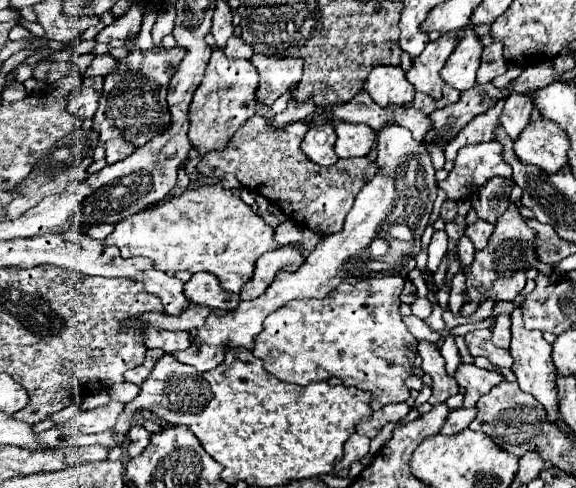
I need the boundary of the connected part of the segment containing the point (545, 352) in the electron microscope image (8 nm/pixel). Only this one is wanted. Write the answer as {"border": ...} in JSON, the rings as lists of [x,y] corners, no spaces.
{"border":[[[516,308],[512,312],[512,342],[510,342],[510,354],[514,358],[512,372],[516,374],[516,382],[520,384],[522,392],[530,392],[548,412],[548,418],[552,422],[560,422],[558,412],[558,388],[556,388],[556,372],[552,364],[552,346],[542,338],[540,330],[526,330],[522,324],[522,308]]]}

